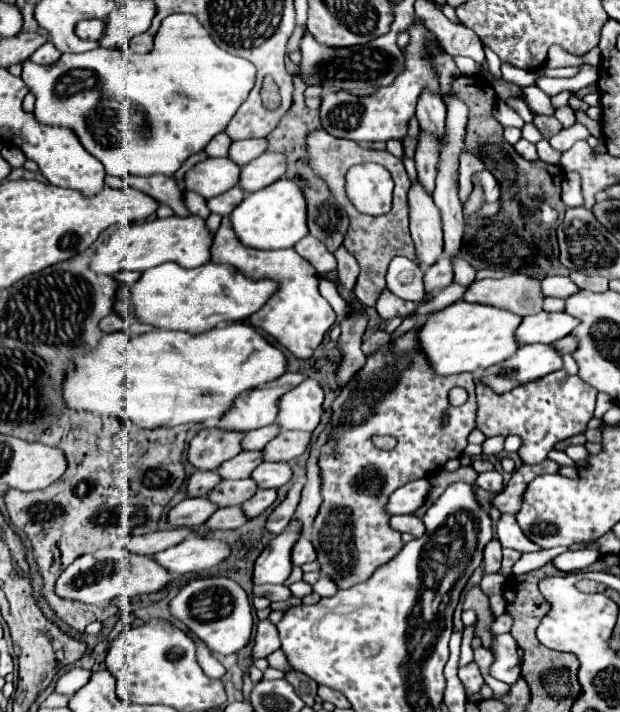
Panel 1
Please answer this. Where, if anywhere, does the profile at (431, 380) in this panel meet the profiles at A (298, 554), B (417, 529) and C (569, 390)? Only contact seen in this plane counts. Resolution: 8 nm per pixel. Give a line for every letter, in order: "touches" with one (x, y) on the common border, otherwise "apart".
A: touches (313, 546)
B: touches (392, 526)
C: touches (475, 404)

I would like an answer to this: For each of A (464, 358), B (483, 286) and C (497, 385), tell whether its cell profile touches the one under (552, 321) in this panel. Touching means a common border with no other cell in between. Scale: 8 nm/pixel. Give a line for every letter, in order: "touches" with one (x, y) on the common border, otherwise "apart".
A: touches (514, 332)
B: touches (531, 314)
C: touches (536, 342)

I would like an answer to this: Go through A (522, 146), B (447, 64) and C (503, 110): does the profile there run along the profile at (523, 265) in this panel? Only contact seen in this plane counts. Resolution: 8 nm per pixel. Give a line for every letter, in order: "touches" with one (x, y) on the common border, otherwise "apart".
A: touches (522, 155)
B: touches (452, 82)
C: touches (493, 115)

